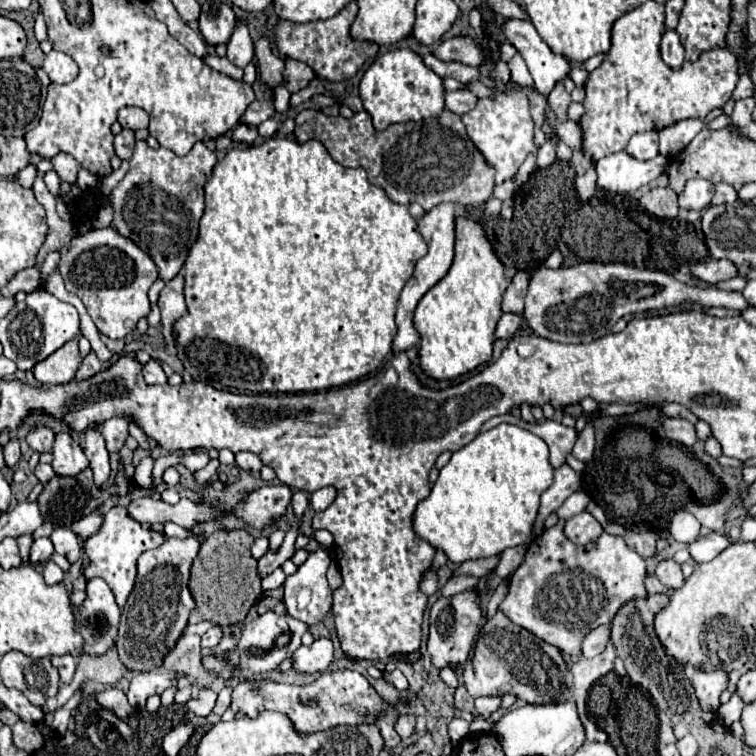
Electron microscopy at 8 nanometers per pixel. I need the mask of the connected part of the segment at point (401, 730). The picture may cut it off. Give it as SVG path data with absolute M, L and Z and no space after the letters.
M401 715L397 725L395 725L397 733L405 739L409 735L413 735L413 729L415 729L415 715Z

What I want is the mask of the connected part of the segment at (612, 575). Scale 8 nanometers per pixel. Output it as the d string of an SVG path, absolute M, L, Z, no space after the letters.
M557 521L553 527L545 529L533 545L527 547L525 561L517 567L517 571L509 579L509 593L505 595L499 609L519 627L531 631L539 639L543 639L549 645L559 647L563 653L569 653L573 657L581 655L581 641L587 631L593 631L599 625L609 625L617 611L629 603L631 599L647 599L649 593L645 589L645 577L647 577L647 565L645 559L629 549L623 541L623 537L609 539L609 541L595 541L593 547L581 547L571 543L563 533L563 521Z

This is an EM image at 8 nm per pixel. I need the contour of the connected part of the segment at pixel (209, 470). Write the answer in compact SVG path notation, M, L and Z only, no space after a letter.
M211 459L211 461L209 461L209 465L207 465L205 469L201 469L201 471L195 471L195 473L193 473L195 483L207 483L207 481L217 473L217 469L219 469L219 461L217 461L217 459Z

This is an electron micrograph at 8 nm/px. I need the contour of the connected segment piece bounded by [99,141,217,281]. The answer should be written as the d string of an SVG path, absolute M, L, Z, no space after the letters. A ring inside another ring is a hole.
M137 141L133 157L129 161L129 171L123 181L107 197L99 197L99 203L111 201L115 207L113 227L133 239L151 255L159 267L159 277L169 281L173 279L185 259L189 249L195 245L199 235L199 219L203 217L203 185L211 177L211 171L217 163L213 151L203 143L195 143L185 157L177 157L173 151L159 147L151 149L145 141ZM141 219L143 219L143 243L141 243Z

